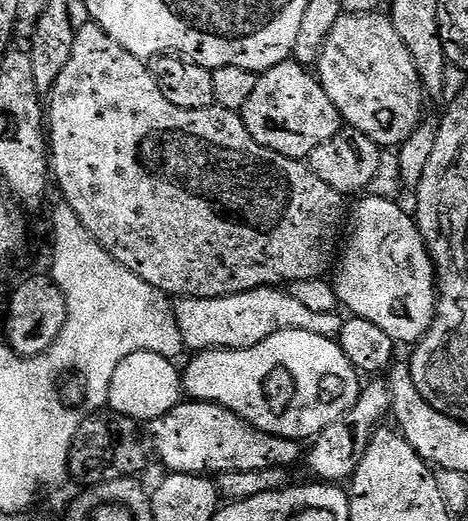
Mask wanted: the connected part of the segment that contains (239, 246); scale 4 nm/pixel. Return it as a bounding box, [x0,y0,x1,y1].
[45,30,326,300]

